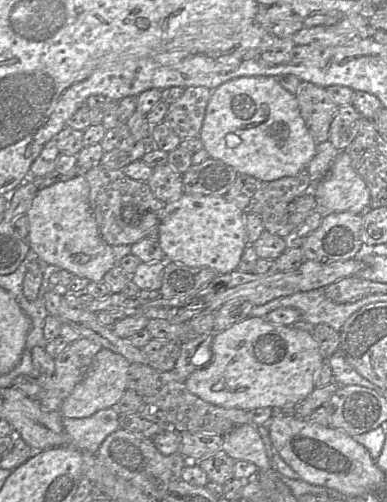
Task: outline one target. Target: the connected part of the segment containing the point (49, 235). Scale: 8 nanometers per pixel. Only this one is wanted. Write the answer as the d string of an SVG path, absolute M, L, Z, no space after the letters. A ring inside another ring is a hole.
M85 174L39 190L26 213L29 222L27 241L44 264L58 266L91 282L101 282L116 261L113 246L107 244L99 231L89 193Z

